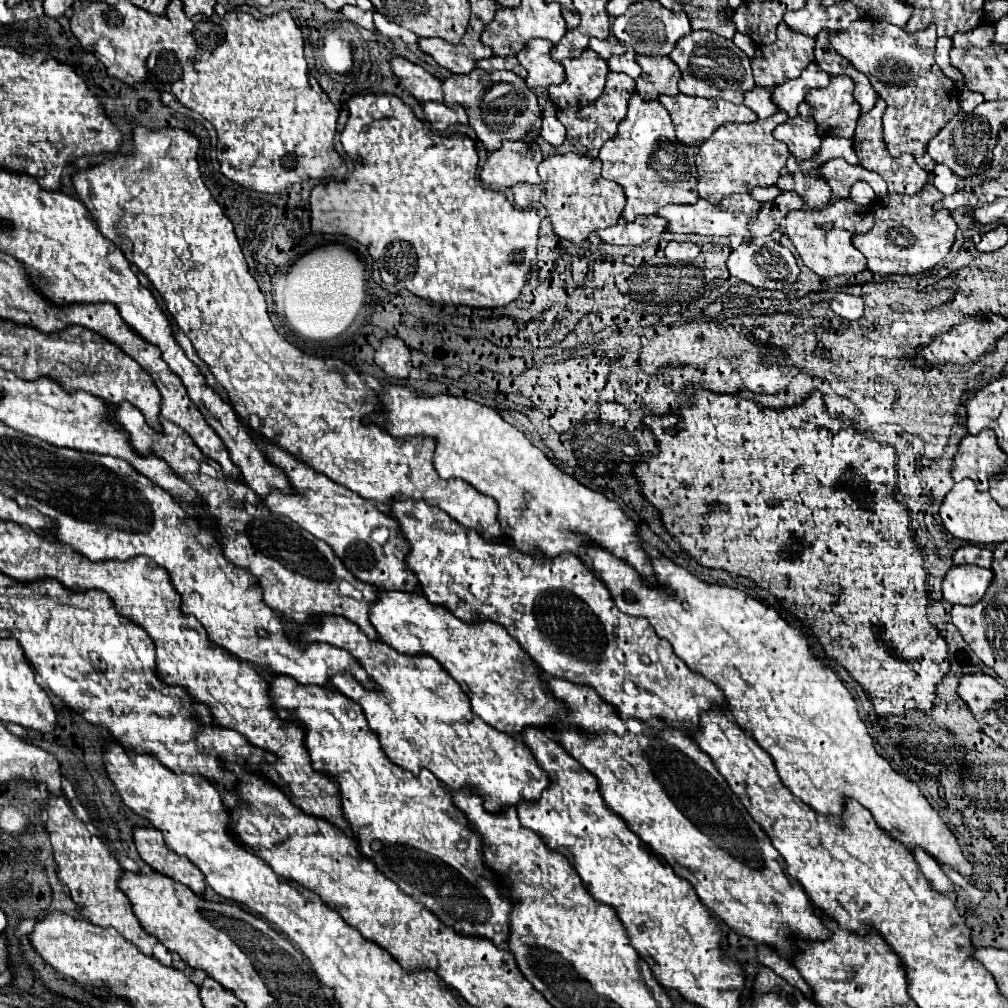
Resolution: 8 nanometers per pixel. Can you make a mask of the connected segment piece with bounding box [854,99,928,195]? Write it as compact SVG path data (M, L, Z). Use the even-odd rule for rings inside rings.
M878 99L876 105L868 113L860 115L858 127L856 127L856 133L854 133L854 147L856 147L856 153L858 153L860 165L866 167L868 171L876 171L888 183L890 193L912 195L912 193L916 193L924 187L924 183L928 181L928 173L916 163L916 159L912 155L892 157L886 151L886 143L882 139L882 115L884 115L884 111L886 111L886 103L882 99Z

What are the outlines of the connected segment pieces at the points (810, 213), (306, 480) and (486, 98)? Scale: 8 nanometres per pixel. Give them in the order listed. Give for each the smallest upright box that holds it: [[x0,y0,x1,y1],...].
[[786,199,872,277],[252,431,418,591],[444,69,542,151]]

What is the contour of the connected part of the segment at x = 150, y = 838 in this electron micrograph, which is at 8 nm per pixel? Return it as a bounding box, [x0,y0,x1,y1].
[132,827,206,895]

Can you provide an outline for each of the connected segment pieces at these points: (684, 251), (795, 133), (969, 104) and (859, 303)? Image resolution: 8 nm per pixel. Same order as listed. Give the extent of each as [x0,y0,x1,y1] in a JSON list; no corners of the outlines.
[[666,241,700,261],[774,101,822,161],[958,87,984,113],[832,293,864,321]]

